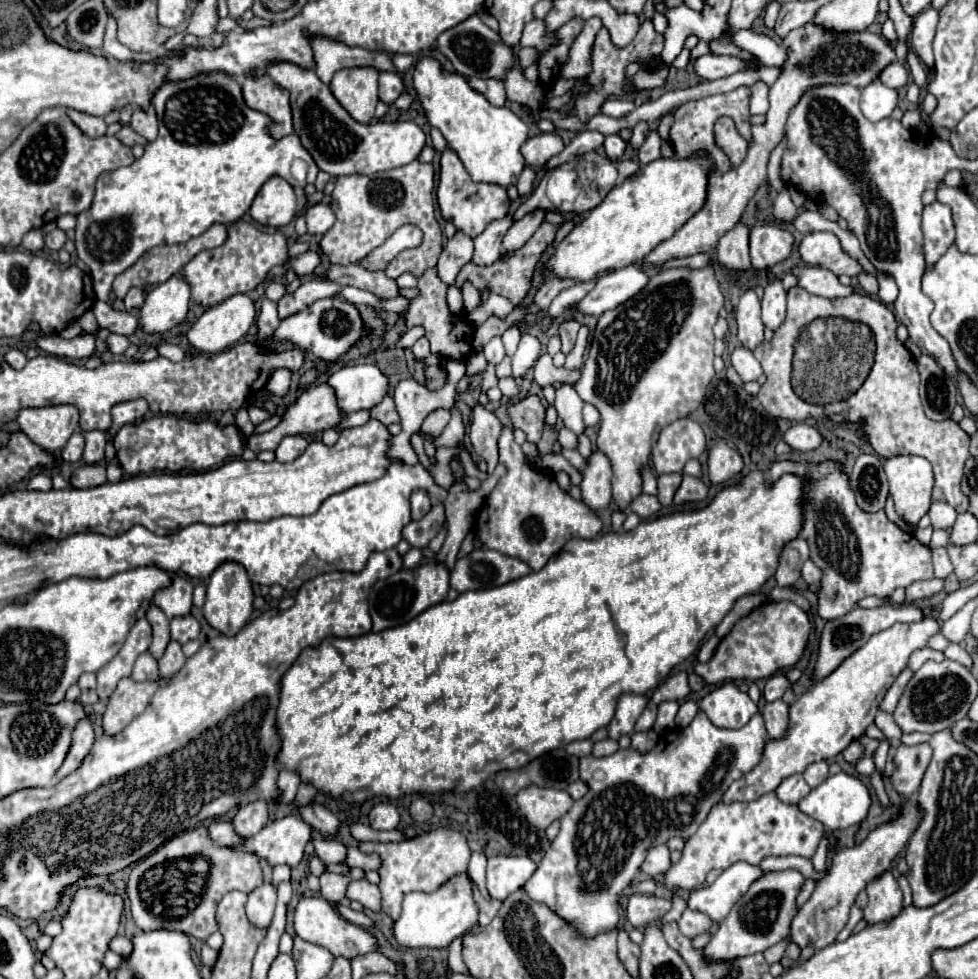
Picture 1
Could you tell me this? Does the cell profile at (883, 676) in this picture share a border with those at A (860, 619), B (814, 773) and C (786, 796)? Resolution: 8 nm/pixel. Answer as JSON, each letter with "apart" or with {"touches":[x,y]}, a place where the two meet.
{"A":{"touches":[867,641]},"B":{"touches":[813,762]},"C":{"touches":[787,777]}}

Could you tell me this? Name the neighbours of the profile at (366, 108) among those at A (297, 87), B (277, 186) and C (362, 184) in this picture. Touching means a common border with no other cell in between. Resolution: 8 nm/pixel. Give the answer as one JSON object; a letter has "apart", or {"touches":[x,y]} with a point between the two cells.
{"A":{"touches":[345,108]},"B":"apart","C":"apart"}

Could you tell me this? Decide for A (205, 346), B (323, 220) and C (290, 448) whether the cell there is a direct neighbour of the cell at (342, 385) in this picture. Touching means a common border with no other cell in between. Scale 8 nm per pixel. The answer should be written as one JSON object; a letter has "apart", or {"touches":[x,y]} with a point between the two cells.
{"A":"apart","B":"apart","C":"apart"}

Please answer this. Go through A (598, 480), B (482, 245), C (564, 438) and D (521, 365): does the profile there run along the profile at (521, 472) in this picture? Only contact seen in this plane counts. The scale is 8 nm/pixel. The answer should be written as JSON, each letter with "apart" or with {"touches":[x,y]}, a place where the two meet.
{"A":{"touches":[587,506]},"B":"apart","C":"apart","D":"apart"}

